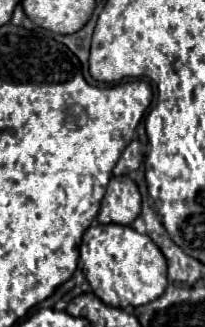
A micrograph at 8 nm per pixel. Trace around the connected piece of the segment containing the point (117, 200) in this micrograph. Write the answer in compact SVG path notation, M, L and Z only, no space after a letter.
M127 175L111 177L107 193L101 201L101 211L97 215L99 223L119 223L131 225L141 213L141 193Z

